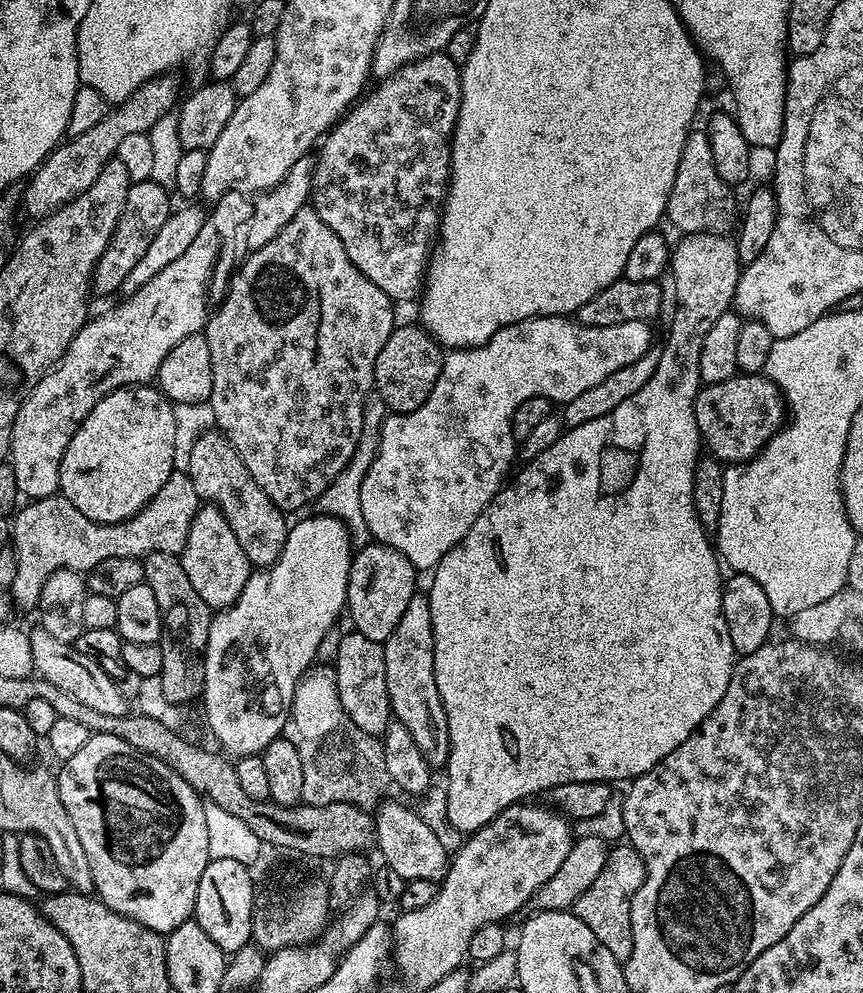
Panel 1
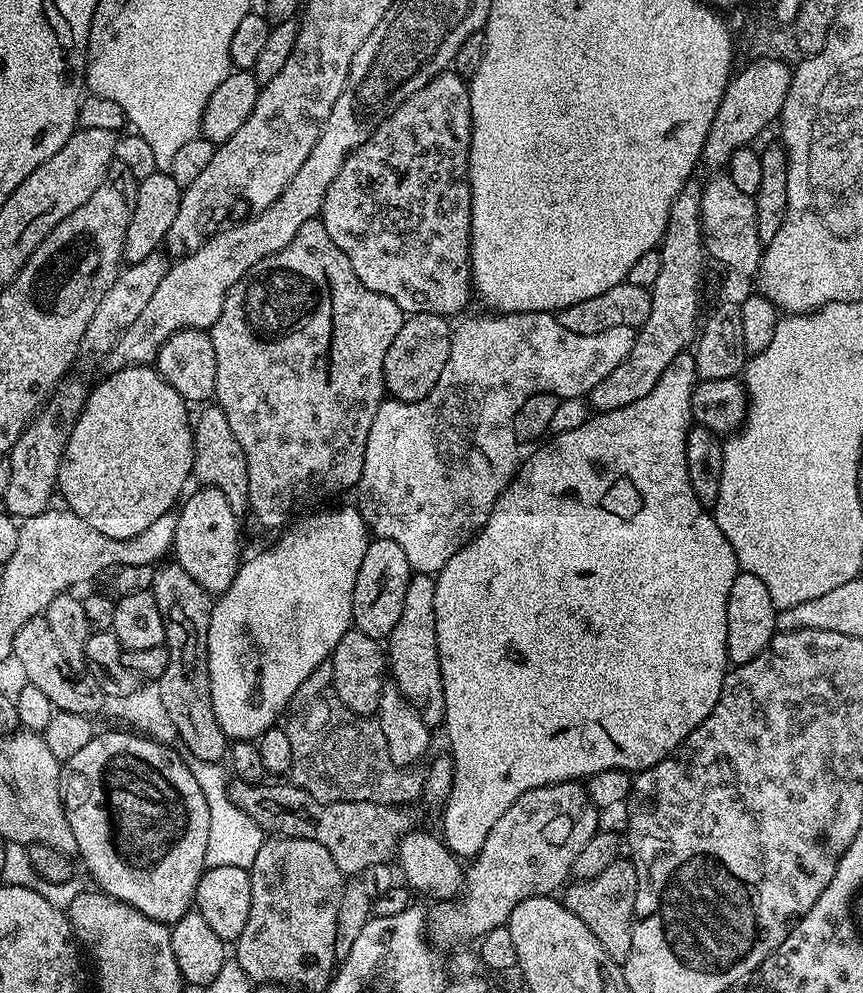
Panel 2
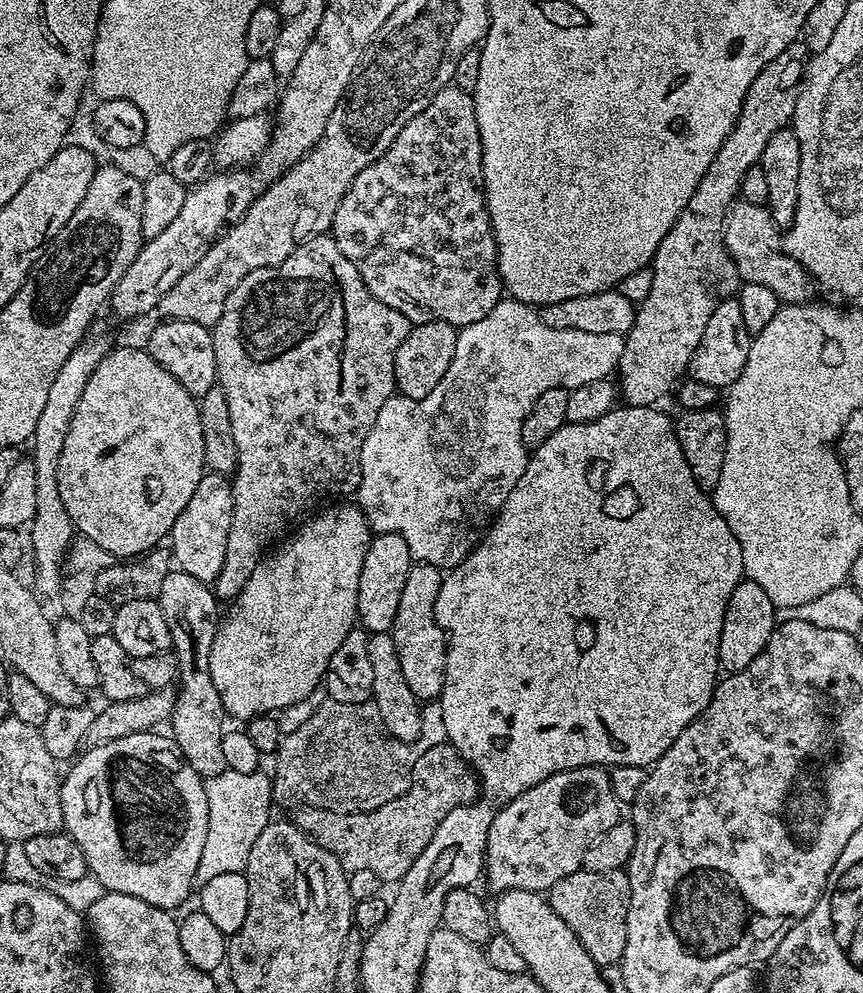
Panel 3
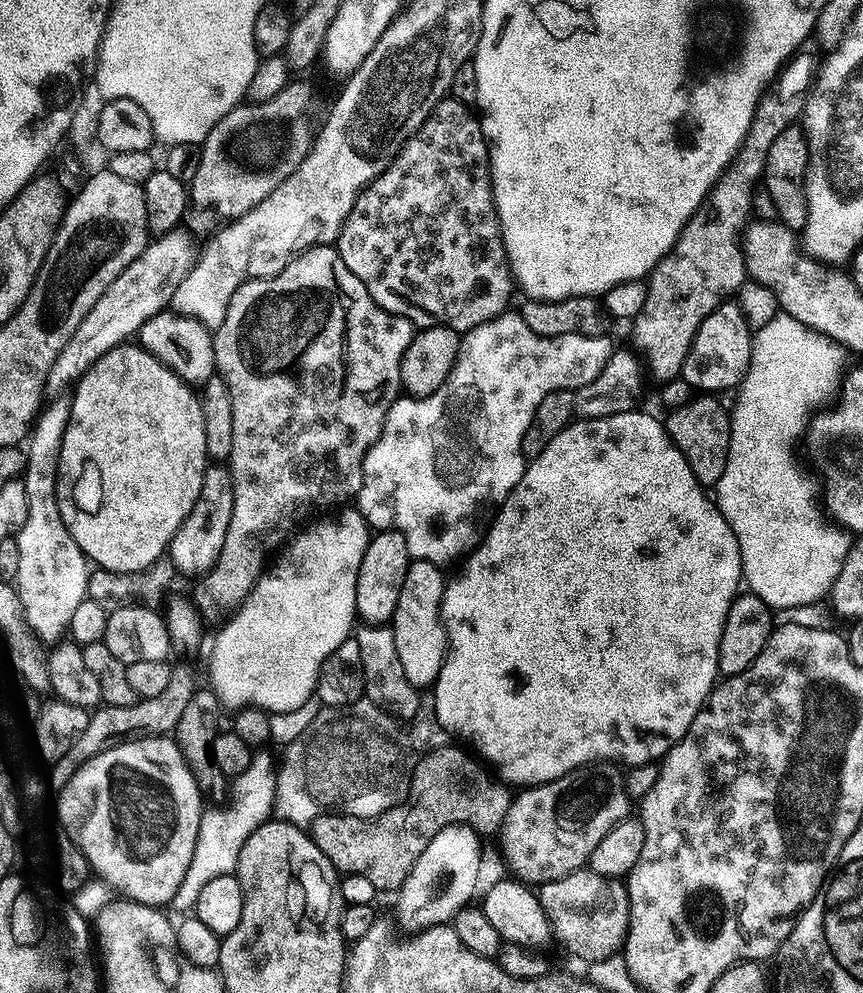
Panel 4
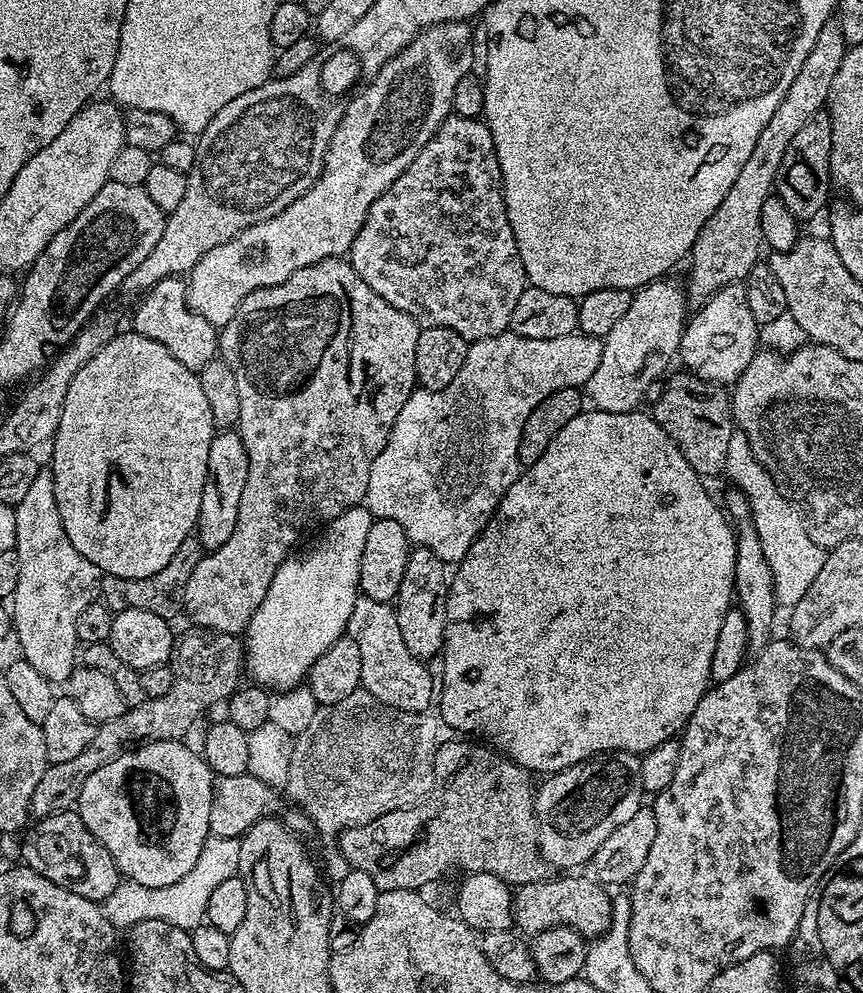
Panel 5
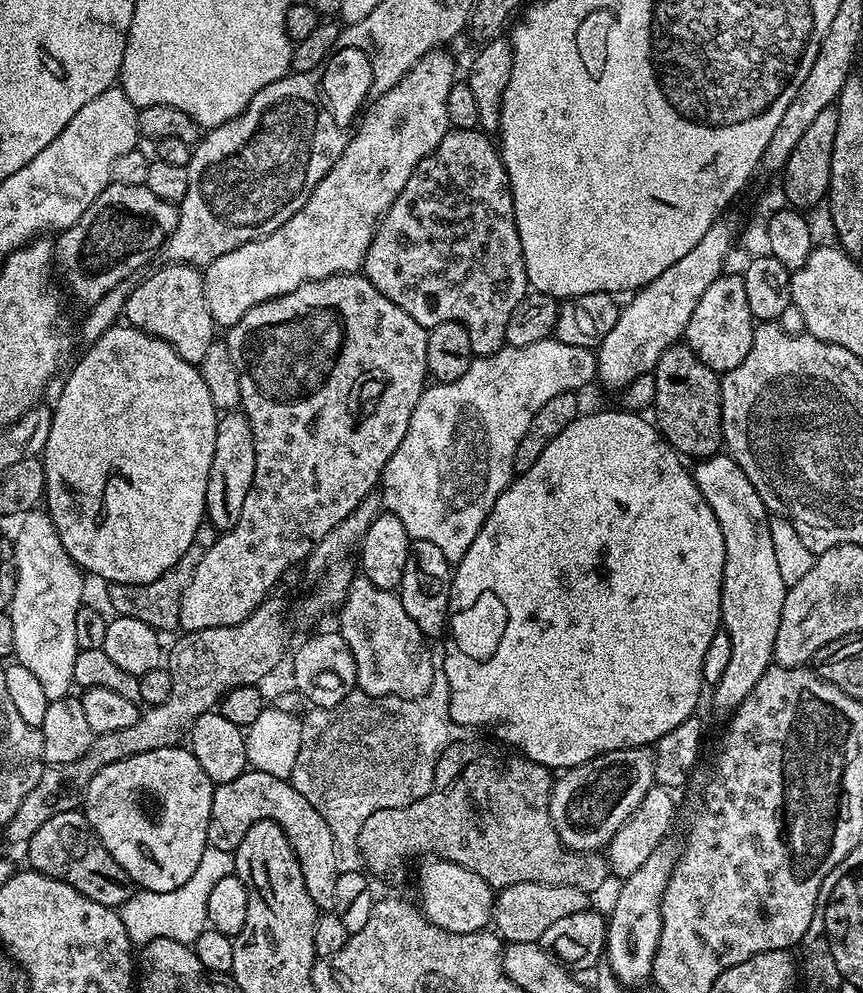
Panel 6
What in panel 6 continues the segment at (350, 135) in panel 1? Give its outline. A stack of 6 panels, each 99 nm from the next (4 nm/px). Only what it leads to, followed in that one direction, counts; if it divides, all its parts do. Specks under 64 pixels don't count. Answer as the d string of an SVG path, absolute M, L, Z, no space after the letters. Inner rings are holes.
M452 128L442 138L442 142L438 142L436 149L426 158L422 158L422 162L418 162L414 174L406 178L406 186L402 186L398 198L394 198L390 210L386 210L386 214L380 219L374 238L370 242L370 250L364 259L362 272L379 292L386 294L386 298L394 302L394 306L406 310L406 314L410 314L410 318L414 318L414 322L418 322L423 328L433 328L442 322L458 322L466 326L466 334L470 334L473 357L489 356L505 347L506 322L510 322L510 314L514 314L514 306L518 306L518 302L522 302L522 298L528 295L530 285L526 274L526 262L522 254L522 242L518 238L518 226L514 218L514 202L508 185L508 175L503 162L500 161L497 145L489 133L475 128L470 130Z

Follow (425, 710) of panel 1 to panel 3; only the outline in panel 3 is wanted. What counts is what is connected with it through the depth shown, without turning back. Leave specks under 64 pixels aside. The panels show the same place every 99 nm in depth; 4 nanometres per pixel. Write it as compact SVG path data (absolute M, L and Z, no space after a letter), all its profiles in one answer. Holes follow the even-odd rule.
M413 563L410 574L406 574L406 586L402 586L402 598L398 601L398 614L394 614L391 637L394 650L398 650L398 662L402 662L402 675L416 699L421 702L439 701L444 689L444 671L448 642L444 631L438 626L434 614L434 602L438 602L438 590L445 573L429 564Z

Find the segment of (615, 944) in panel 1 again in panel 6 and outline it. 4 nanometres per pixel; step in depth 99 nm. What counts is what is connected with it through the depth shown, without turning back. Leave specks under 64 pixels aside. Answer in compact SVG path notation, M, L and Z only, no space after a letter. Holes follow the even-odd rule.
M518 882L514 886L506 886L495 893L492 906L492 924L501 941L539 942L542 934L558 918L566 918L570 914L589 911L589 893L574 886L558 886L557 884L539 884L538 882Z

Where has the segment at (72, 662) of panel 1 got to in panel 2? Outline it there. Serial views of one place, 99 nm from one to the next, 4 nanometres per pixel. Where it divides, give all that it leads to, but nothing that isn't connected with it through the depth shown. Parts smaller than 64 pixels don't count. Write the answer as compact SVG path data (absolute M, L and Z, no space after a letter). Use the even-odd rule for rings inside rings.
M35 616L18 630L16 637L12 639L12 654L15 663L20 663L24 671L24 680L27 683L38 686L46 698L50 698L53 709L69 711L70 714L84 715L91 717L92 712L103 713L105 711L106 689L95 676L83 674L75 676L74 666L62 654L54 633L50 630L47 619L44 616Z

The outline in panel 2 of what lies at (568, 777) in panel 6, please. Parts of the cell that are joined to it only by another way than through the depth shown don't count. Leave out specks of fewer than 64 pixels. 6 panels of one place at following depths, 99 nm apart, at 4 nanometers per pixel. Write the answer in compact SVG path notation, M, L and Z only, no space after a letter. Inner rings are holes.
M574 780L547 784L522 794L494 822L490 834L486 834L486 842L482 842L482 850L469 863L472 865L467 865L459 899L433 907L436 909L430 912L431 943L475 941L490 930L505 927L518 902L559 893L569 883L574 858L582 854L586 842L601 827L600 816L587 787Z

